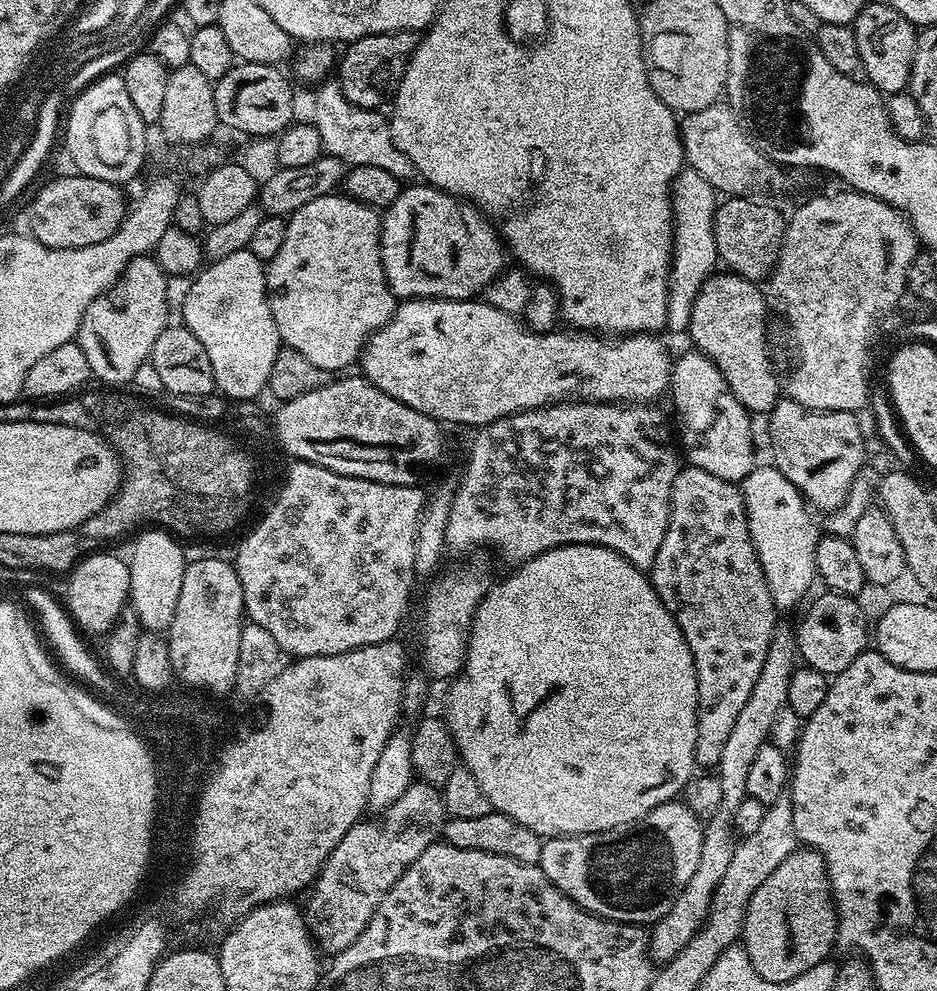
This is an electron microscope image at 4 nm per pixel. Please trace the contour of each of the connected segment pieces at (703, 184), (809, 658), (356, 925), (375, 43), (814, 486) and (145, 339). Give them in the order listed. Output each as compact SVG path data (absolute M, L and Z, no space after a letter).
M689 168L681 169L672 185L673 252L668 284L668 330L683 335L689 326L693 302L702 285L713 275L719 263L716 240L718 193L702 175Z
M821 591L821 596L809 606L800 620L800 628L795 629L798 656L807 667L824 673L829 678L835 676L858 654L862 654L870 644L870 620L860 609L860 600L841 592Z
M413 782L402 794L402 798L398 798L398 802L383 809L381 816L384 817L380 821L364 818L353 826L346 838L342 838L342 842L338 842L336 849L329 854L327 864L321 868L319 876L307 893L308 905L303 905L302 908L304 925L308 936L321 953L335 954L350 947L358 938L358 934L366 930L374 910L378 910L382 898L392 889L394 882L402 878L404 871L416 861L422 850L441 839L446 819L444 798L433 785Z
M405 31L370 34L351 41L345 47L348 49L344 56L342 52L339 57L338 67L334 72L340 93L346 98L346 102L354 102L354 106L363 108L383 109L395 96L396 87L402 82L402 74L417 43L417 33Z
M781 398L772 407L767 420L774 467L794 482L813 509L832 512L842 507L860 472L860 463L866 460L864 440L860 437L855 415L851 412L812 411L792 399Z
M151 255L139 256L131 260L126 270L111 284L105 292L90 306L86 306L86 314L80 323L78 343L82 354L86 354L86 362L90 362L90 370L95 379L100 379L104 386L127 385L134 378L138 366L149 363L154 342L158 342L158 334L169 327L168 320L168 284L170 278L158 266L158 262Z

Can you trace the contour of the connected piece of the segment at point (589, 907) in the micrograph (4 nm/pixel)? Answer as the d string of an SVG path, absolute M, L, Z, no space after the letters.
M679 799L668 800L664 804L659 804L653 812L646 814L641 820L636 821L635 824L628 824L624 828L611 828L605 832L587 832L581 836L547 837L542 846L542 858L540 859L539 866L546 874L546 878L550 878L550 882L554 882L554 886L558 886L558 890L562 890L562 894L566 894L575 904L582 906L587 912L594 913L600 919L617 920L623 924L651 926L667 914L670 906L674 906L674 902L678 898L682 886L686 886L686 882L690 882L690 878L694 875L694 870L698 866L698 858L702 858L703 837L704 824L700 819Z

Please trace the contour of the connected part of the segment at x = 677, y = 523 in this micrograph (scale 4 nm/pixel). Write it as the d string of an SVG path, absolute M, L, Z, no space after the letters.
M681 467L672 483L672 509L666 538L662 538L662 546L658 546L650 579L658 598L662 598L666 610L670 610L678 622L694 658L698 682L694 754L701 769L712 770L718 758L722 758L730 730L734 730L734 722L738 722L738 714L742 714L742 706L746 706L746 698L750 698L750 690L754 690L758 674L762 674L768 639L772 636L778 615L750 538L748 516L744 513L744 494L735 483L716 478L706 470Z

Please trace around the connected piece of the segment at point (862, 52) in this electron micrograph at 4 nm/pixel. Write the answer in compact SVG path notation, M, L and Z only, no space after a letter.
M869 2L856 15L854 27L858 38L858 58L867 83L876 87L881 94L905 91L912 77L917 25L902 18L902 14L898 14L898 10L894 10L886 2Z

